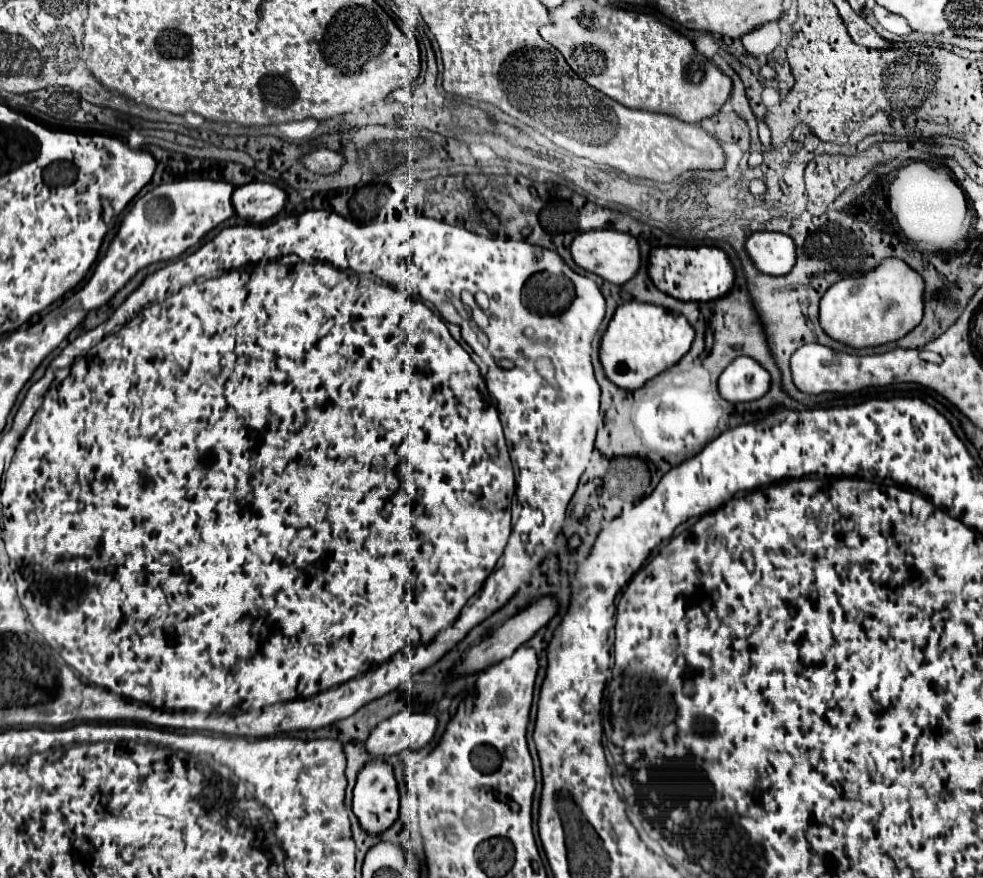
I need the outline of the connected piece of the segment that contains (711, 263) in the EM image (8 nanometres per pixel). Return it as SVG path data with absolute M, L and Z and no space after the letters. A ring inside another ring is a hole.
M715 246L653 248L651 258L649 258L649 276L661 292L679 300L693 300L693 302L717 300L729 294L735 284L735 268L729 256L721 248L715 248Z

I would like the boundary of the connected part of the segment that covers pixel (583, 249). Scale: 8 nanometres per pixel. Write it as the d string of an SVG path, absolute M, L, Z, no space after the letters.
M611 228L591 230L591 232L579 234L573 240L573 244L571 244L571 254L573 254L573 260L581 268L601 276L607 282L619 284L619 286L629 282L639 272L639 266L641 266L639 242L631 234L625 234L625 232L619 232L619 230L611 230Z

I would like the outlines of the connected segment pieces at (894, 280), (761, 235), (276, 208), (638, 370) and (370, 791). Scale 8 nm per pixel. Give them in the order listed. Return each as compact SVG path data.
M885 258L861 278L845 278L835 282L821 298L823 330L853 348L869 348L895 342L911 332L923 318L925 280L909 264L899 258Z
M753 232L745 244L759 270L771 276L789 274L797 260L797 244L781 232Z
M251 182L239 186L233 196L235 212L251 224L261 224L275 218L287 204L287 194L277 184Z
M625 302L615 310L607 332L601 340L601 364L607 378L625 390L637 390L653 376L677 364L691 348L695 330L683 314L669 312L657 304Z
M373 758L361 768L361 772L357 774L357 784L353 790L353 812L359 818L361 826L371 832L371 834L379 834L383 830L387 830L399 816L399 788L397 788L397 780L393 776L393 768L391 764L387 764L385 760Z

